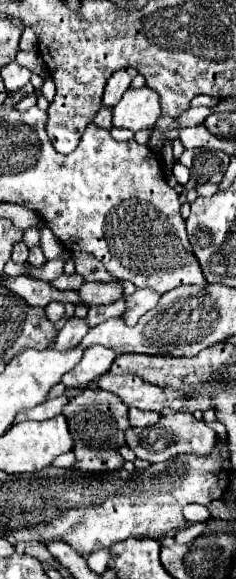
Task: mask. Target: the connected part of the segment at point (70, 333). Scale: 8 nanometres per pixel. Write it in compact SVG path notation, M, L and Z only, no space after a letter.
M70 317L70 319L66 321L66 325L60 329L54 347L56 347L56 349L70 349L70 347L78 345L86 333L88 333L88 323L86 323L86 319Z

